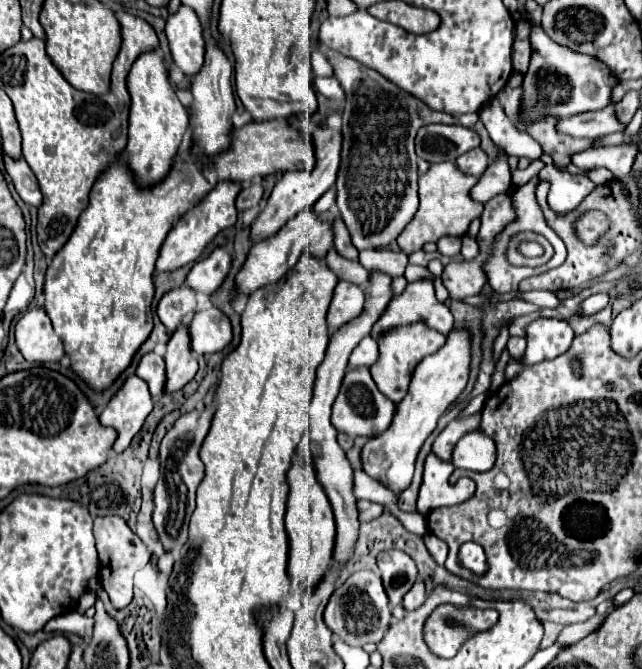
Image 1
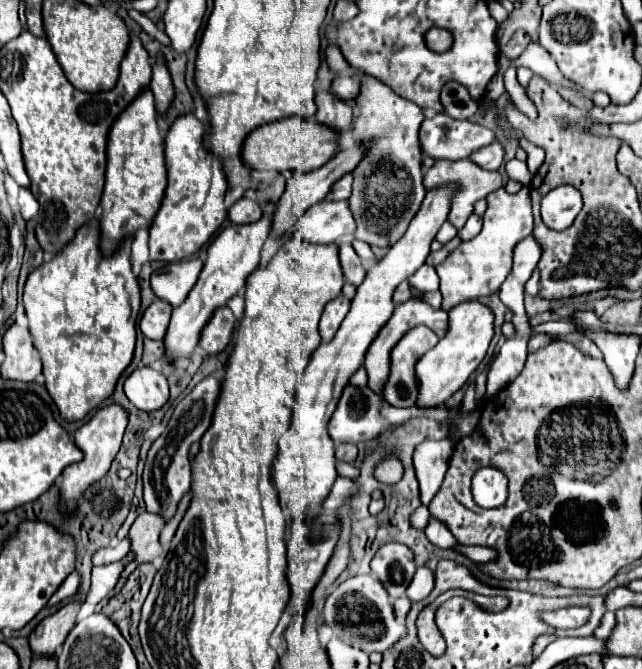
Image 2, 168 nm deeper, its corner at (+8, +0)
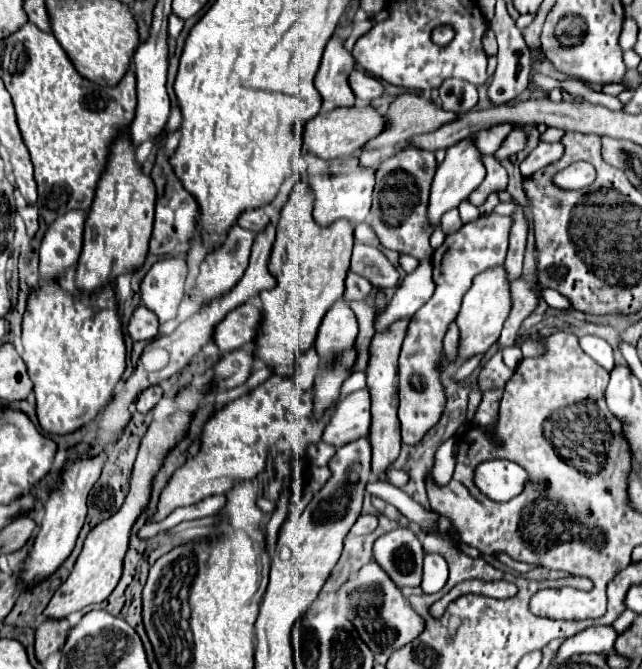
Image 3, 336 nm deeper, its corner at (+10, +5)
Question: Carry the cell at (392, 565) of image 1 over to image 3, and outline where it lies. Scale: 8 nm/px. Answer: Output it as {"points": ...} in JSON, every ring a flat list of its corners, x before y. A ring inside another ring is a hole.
{"points":[[408,528,392,530,374,542,374,562,398,586,420,586,424,550,416,534]]}

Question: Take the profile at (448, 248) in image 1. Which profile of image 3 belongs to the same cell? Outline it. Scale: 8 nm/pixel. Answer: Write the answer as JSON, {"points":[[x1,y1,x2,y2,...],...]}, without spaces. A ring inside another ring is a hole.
{"points":[[450,210,442,216,442,222,440,222,440,228,444,234,452,234,454,230,458,230,462,226,460,222,460,216,458,216,458,210]]}

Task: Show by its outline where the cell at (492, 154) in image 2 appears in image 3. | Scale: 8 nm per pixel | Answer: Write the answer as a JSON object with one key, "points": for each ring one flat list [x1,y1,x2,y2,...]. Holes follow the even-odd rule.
{"points":[[516,126,516,128,506,136,506,140,502,142,502,146,494,152,494,158,496,158,496,160,510,158,510,156,518,154,518,152,524,148,524,144,526,144,526,134,524,134,522,128]]}

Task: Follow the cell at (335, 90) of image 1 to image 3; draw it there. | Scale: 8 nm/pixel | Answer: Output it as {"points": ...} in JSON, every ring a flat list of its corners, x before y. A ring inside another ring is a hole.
{"points":[[356,68,348,76,348,84,350,84,354,96,360,98,360,100,374,100,382,92,382,84,380,84,378,78,368,76,366,72,356,70]]}

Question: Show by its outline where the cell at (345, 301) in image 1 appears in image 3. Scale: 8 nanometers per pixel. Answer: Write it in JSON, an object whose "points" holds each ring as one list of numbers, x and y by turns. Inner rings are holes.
{"points":[[338,300,332,304,332,308,326,312,316,338,316,352,320,358,330,356,332,352,340,352,344,348,350,348,358,334,358,322,354,312,348,308,346,302]]}

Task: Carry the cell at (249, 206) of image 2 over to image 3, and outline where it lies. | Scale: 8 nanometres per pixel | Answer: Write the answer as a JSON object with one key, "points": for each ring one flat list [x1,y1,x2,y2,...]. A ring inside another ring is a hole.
{"points":[[252,208,252,210,244,210,238,218,238,224,242,228,248,228,252,232,260,232,266,224,270,222,268,214,262,210,262,208]]}

